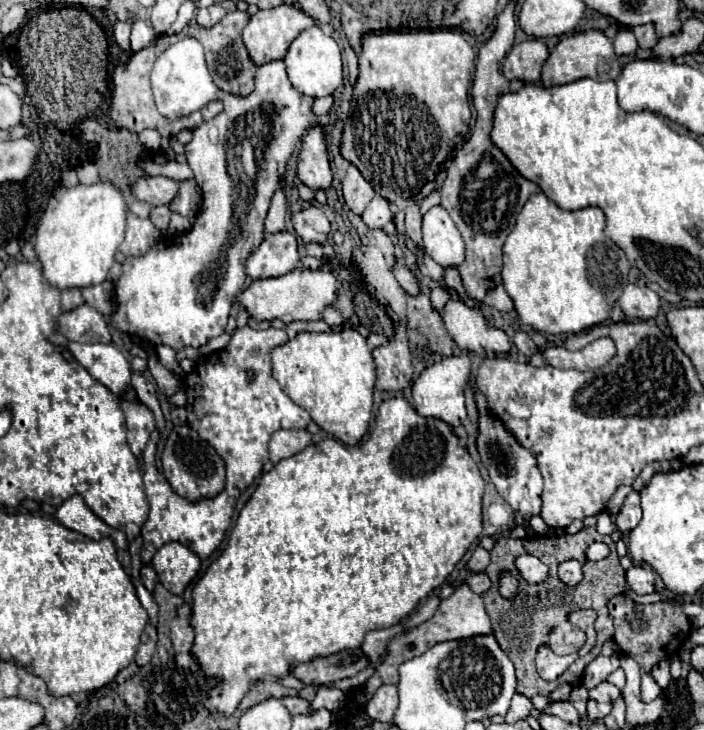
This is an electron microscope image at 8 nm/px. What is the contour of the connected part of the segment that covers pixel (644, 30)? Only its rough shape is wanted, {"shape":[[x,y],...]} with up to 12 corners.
{"shape":[[652,24],[632,28],[640,48],[654,48],[658,36]]}

